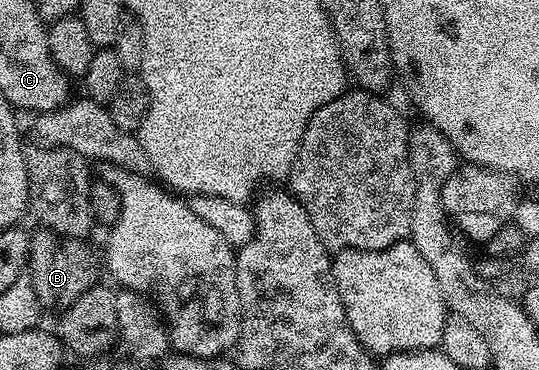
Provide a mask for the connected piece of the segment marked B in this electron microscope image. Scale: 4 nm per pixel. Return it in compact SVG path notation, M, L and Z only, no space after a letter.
M42 227L41 232L33 232L29 238L29 266L27 273L38 295L42 309L54 308L60 314L86 290L98 283L97 264L93 252L80 239L60 236L50 228Z

